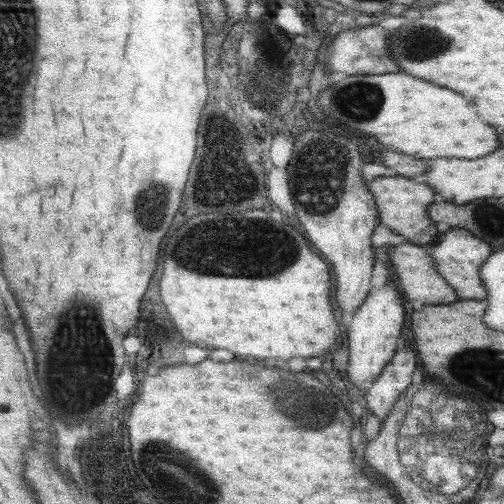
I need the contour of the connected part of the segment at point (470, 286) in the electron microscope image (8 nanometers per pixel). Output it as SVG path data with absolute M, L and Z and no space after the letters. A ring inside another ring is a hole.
M451 227L441 234L437 242L428 245L428 249L430 249L431 256L434 257L438 273L446 279L448 285L452 286L452 290L456 291L458 298L466 302L486 299L486 289L484 289L484 283L480 281L480 266L493 252L484 240L466 229Z

